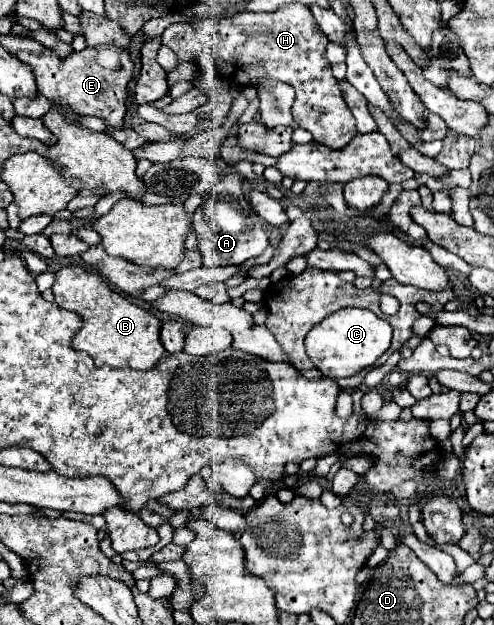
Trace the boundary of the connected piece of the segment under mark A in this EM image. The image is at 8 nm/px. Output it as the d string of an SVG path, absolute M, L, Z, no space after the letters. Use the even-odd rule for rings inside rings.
M231 205L229 207L229 221L225 215L219 215L219 213L221 211L213 211L209 215L209 213L205 213L203 207L199 207L191 219L205 267L241 265L243 261L247 261L251 257L259 257L269 247L269 239L263 231L261 219L255 215L255 211L251 211L251 207L233 207Z

